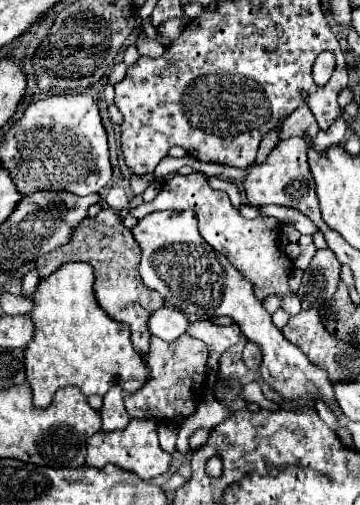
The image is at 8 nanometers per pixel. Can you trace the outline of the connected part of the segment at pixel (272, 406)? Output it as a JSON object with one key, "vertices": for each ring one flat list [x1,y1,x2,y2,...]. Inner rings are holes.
{"vertices":[[250,382,250,384,246,384,244,388,242,388,242,394,244,394,244,398,248,400,248,402,258,402,258,405,261,408,269,409,269,410,278,410,279,404,268,401,262,392,260,392,260,384,258,382]]}

